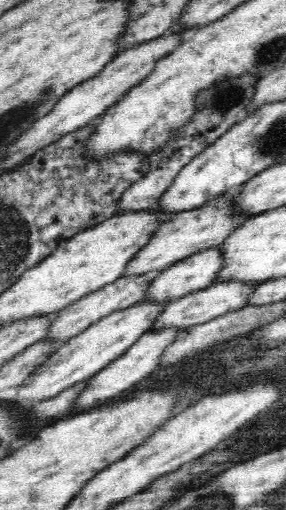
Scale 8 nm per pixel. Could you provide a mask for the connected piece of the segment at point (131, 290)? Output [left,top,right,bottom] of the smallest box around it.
[45,274,153,349]

